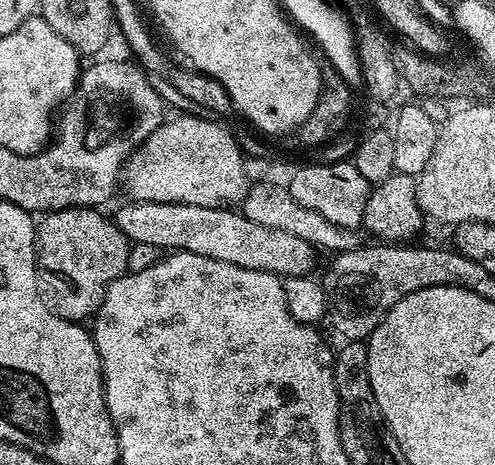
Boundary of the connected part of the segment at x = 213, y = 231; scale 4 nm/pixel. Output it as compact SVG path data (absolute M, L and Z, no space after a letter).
M133 202L114 214L117 228L128 238L129 243L150 244L159 248L165 246L176 252L187 252L206 256L210 260L222 260L226 264L238 264L240 268L250 268L258 272L270 272L285 278L307 278L316 266L317 247L306 240L294 236L290 232L282 232L278 228L266 228L262 224L254 224L242 212L235 214L235 209L218 206L195 206L185 202Z

